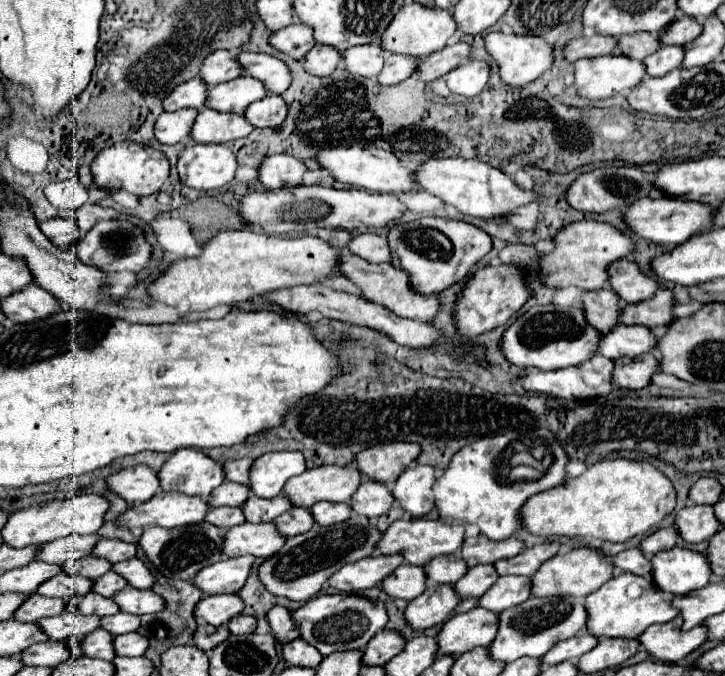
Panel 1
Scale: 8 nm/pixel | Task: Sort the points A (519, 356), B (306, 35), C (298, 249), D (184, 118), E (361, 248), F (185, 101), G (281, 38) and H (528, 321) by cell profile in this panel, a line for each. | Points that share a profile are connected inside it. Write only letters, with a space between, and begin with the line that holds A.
A H
B G
C
D
E
F

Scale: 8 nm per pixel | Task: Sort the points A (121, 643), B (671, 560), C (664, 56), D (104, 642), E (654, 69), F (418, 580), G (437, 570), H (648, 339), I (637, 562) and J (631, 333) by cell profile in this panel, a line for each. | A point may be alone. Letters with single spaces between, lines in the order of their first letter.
A
B
C E
D
F
G
H J
I

